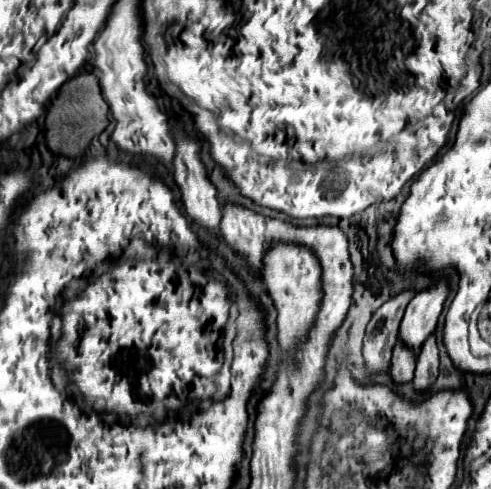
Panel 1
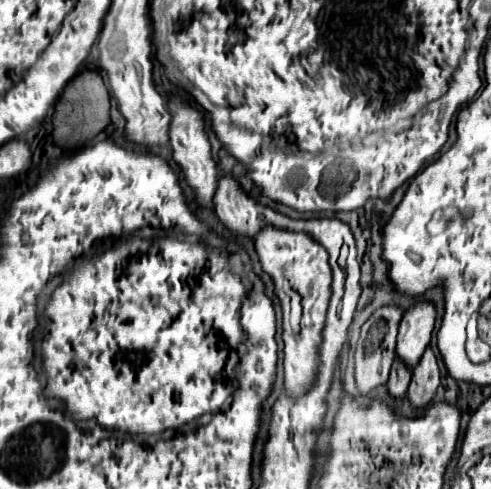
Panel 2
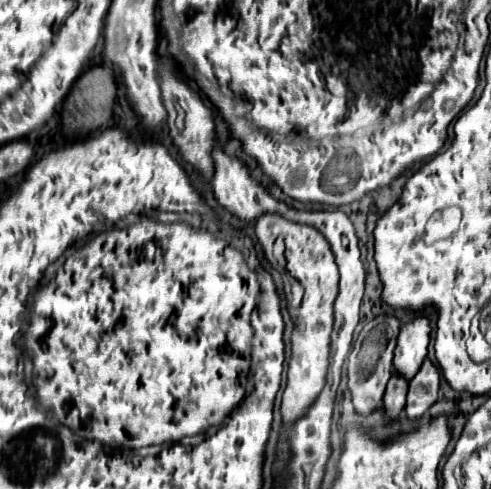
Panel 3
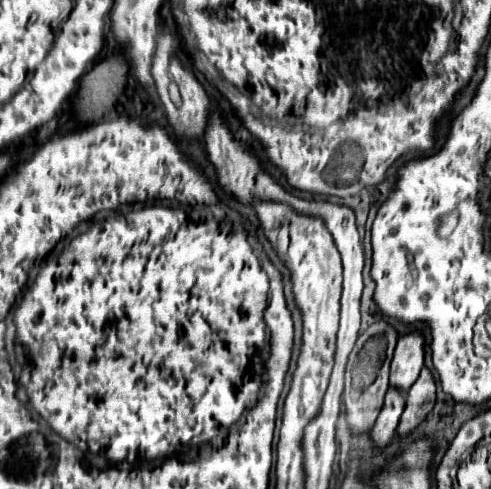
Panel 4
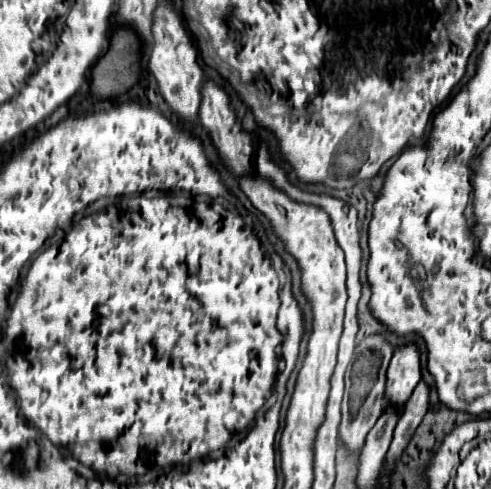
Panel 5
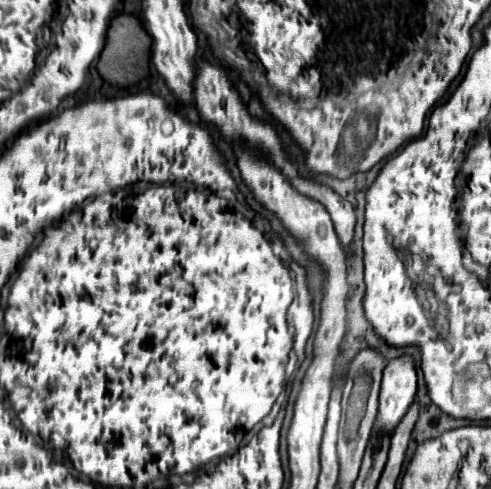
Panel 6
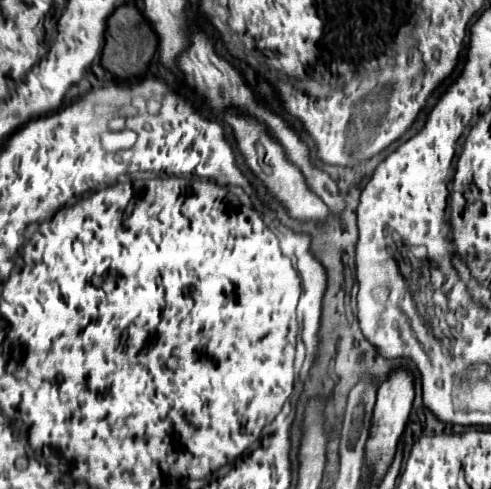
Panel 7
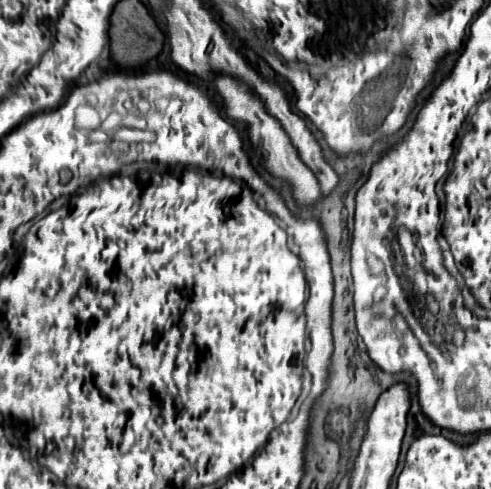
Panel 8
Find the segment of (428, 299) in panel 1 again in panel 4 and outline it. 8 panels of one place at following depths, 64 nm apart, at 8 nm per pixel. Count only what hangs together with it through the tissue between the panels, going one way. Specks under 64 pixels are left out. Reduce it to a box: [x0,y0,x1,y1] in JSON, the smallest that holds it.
[390,334,424,392]

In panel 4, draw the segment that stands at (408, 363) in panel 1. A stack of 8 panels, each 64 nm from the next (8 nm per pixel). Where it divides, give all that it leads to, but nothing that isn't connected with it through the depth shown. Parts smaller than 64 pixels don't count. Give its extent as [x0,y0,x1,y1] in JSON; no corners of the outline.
[370,388,404,450]

